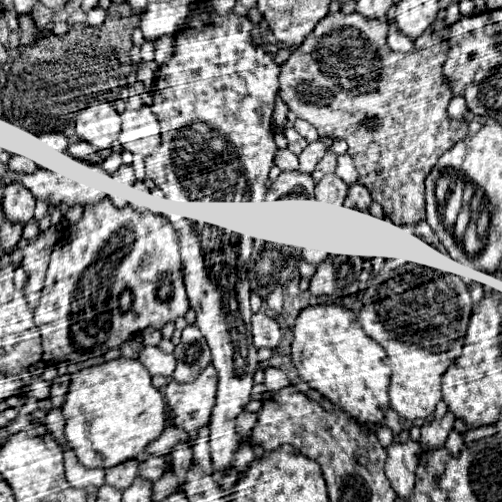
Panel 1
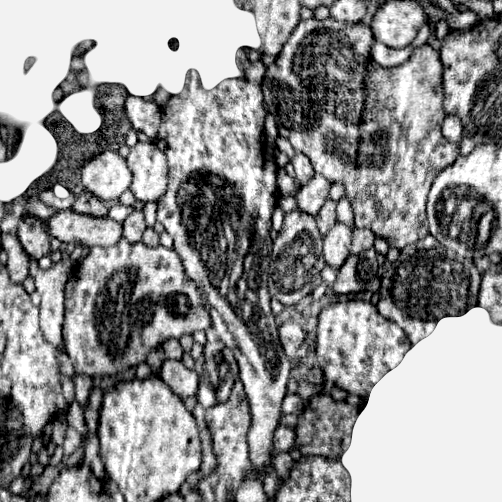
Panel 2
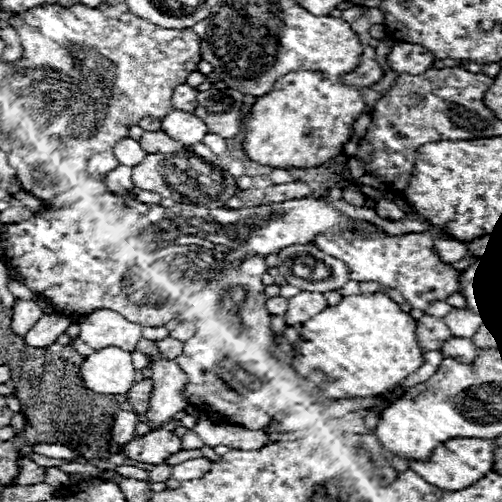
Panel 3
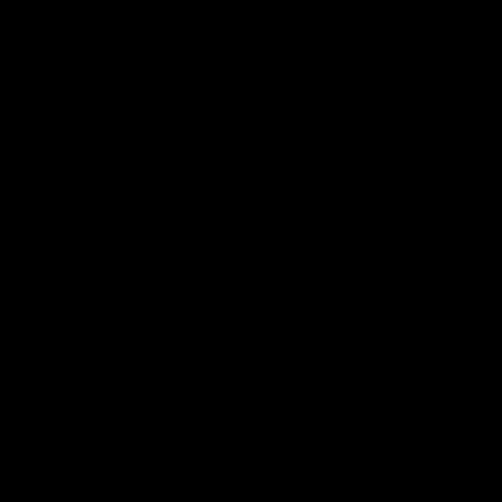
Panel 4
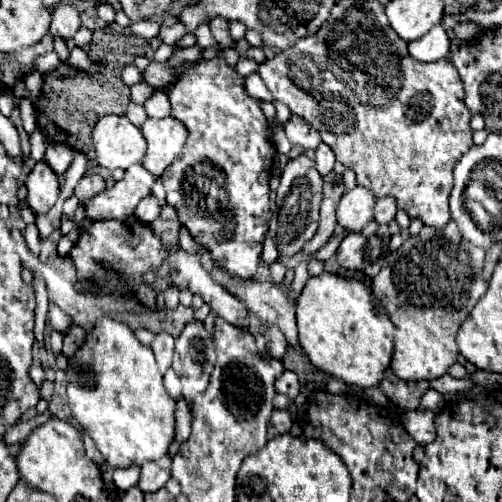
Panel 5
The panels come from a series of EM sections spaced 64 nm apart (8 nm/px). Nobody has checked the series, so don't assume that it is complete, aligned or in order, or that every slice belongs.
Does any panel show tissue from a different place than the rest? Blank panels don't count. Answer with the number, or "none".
none

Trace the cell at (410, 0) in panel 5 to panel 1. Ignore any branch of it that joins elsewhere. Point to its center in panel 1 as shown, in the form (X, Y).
(416, 14)

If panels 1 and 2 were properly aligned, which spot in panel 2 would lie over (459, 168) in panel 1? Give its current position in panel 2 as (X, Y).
(456, 186)

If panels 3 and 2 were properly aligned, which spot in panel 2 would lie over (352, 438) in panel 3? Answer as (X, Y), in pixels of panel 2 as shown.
(55, 446)

